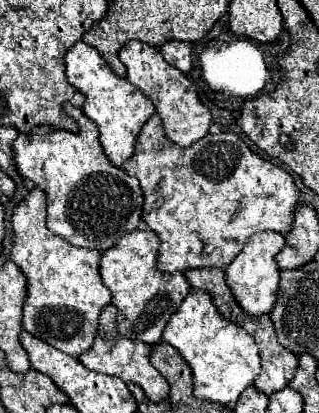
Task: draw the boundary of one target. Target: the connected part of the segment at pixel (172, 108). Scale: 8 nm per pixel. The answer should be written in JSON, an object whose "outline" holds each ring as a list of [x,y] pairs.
{"outline":[[[133,40],[121,48],[119,58],[127,66],[127,80],[131,84],[139,86],[143,90],[143,94],[153,100],[157,112],[163,118],[163,126],[165,126],[169,140],[187,148],[209,132],[213,118],[211,118],[209,108],[199,100],[195,84],[181,70],[177,70],[175,66],[169,66],[169,62],[165,62],[165,58],[161,58],[159,48]]]}

